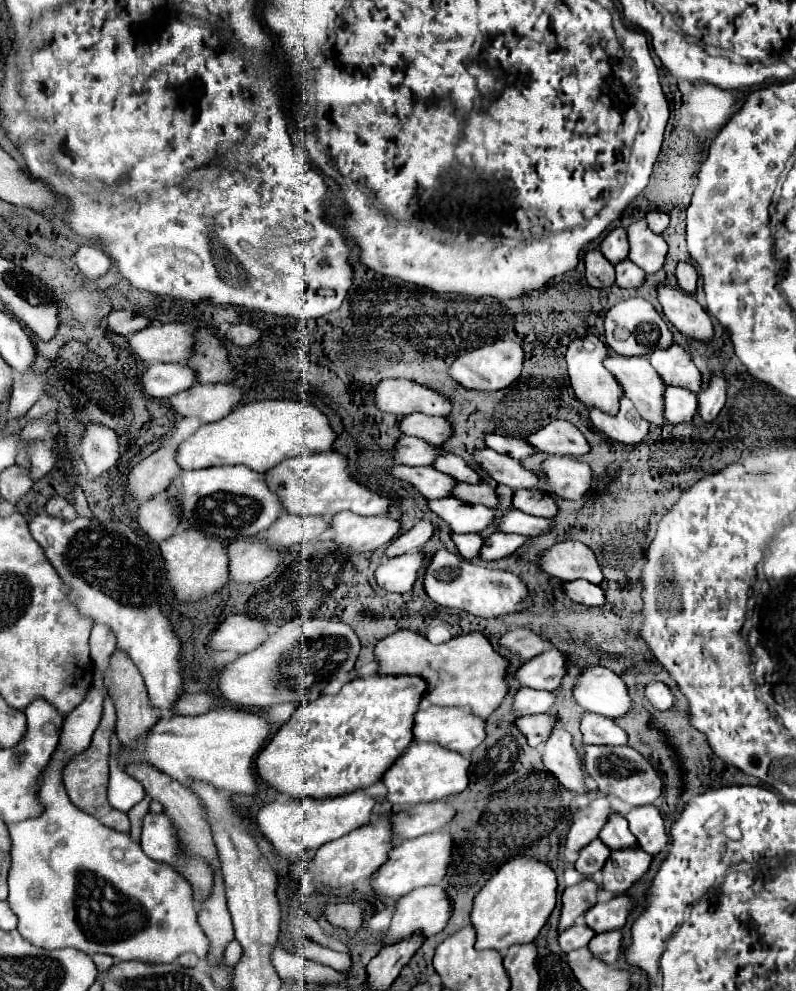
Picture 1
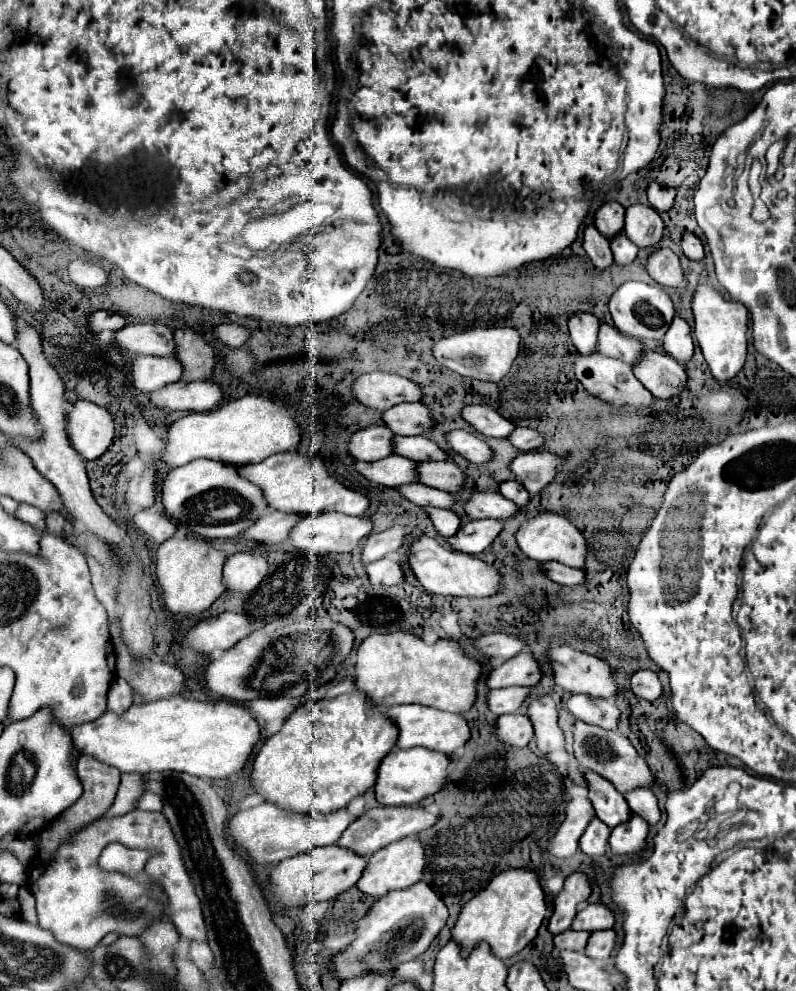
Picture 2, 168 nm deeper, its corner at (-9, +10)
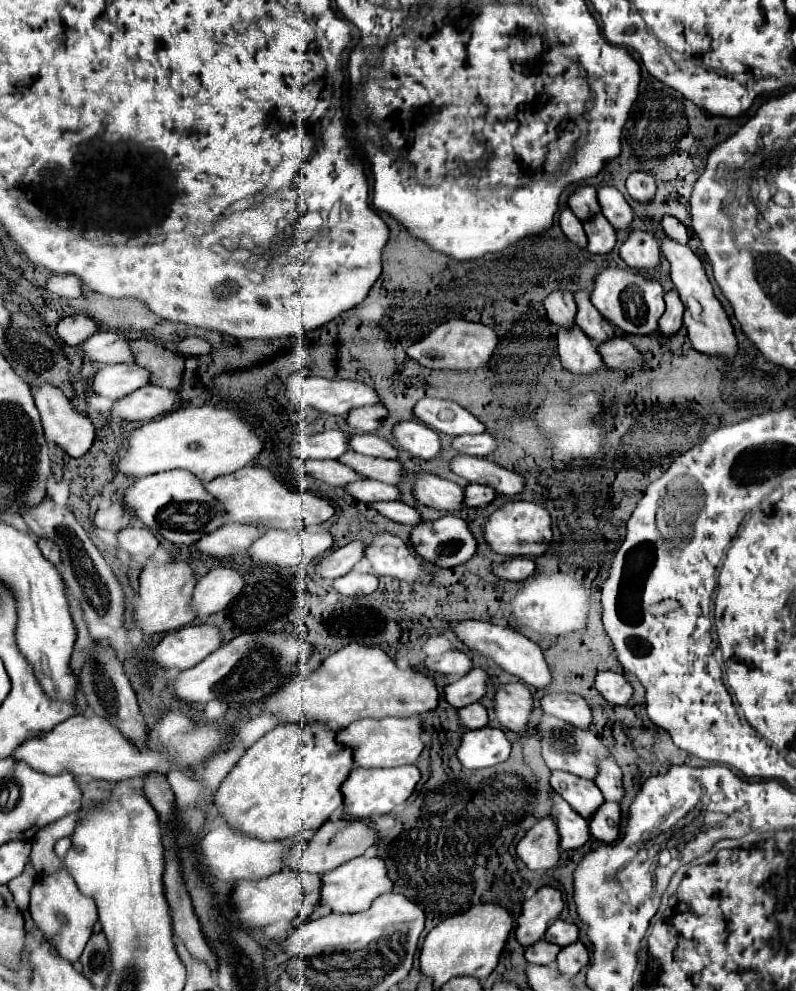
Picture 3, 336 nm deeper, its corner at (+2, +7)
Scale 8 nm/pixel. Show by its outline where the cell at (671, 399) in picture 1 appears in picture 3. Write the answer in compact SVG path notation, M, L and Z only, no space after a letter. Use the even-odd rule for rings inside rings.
M623 337L607 339L607 343L601 343L597 347L603 363L611 369L637 369L643 365L641 353Z

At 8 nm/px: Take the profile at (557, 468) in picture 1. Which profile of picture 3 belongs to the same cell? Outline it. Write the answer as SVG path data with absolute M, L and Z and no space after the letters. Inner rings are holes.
M455 455L447 461L447 469L457 477L463 477L467 483L481 483L493 487L497 493L515 495L523 489L523 479L515 471L507 471L487 459Z

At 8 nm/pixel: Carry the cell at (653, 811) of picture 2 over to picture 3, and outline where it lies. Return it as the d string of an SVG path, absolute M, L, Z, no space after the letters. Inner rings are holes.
M607 757L607 759L603 759L603 763L599 763L599 775L595 777L595 785L601 789L601 793L607 801L615 801L615 803L621 801L621 797L623 797L621 769L617 767L613 757Z

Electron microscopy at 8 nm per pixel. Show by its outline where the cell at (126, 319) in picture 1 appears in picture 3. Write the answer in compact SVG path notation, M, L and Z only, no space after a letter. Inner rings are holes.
M71 315L57 323L57 335L67 345L79 345L97 331L97 325L87 315Z

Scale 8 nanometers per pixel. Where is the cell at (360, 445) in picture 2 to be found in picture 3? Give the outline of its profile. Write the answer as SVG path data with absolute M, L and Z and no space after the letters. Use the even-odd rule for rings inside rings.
M333 429L333 431L323 431L317 435L303 435L295 433L291 437L291 453L295 457L303 459L337 459L341 457L349 447L349 433Z

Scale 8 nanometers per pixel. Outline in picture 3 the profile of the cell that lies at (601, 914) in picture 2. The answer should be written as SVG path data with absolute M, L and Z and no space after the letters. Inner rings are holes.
M557 919L557 921L545 931L543 941L553 943L553 945L559 945L559 947L567 947L567 945L575 943L577 937L579 937L579 931L577 931L577 925L575 925L575 923L565 923L563 919Z

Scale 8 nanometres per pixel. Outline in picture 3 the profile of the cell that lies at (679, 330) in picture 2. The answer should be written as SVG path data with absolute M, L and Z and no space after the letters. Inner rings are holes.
M673 289L673 291L667 291L665 293L665 313L661 315L659 319L659 331L665 335L665 337L671 337L675 335L681 325L683 325L683 303L679 299L679 293Z

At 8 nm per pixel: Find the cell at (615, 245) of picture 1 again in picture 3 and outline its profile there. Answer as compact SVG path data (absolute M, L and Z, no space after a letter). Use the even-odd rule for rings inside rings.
M581 185L581 187L577 187L575 193L569 195L567 205L575 213L577 219L587 221L595 213L599 213L599 203L597 203L597 197L595 197L595 187L593 185Z

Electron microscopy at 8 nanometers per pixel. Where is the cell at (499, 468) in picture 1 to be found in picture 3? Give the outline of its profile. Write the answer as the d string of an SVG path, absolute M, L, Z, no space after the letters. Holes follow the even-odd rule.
M419 421L397 423L393 429L393 437L397 449L403 449L417 459L431 459L441 451L439 435Z

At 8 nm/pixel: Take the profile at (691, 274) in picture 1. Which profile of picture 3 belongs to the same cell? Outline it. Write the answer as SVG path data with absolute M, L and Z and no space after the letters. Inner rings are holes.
M665 215L665 217L661 219L661 225L663 225L663 231L665 231L671 239L675 239L675 241L679 241L679 243L687 243L687 229L685 229L685 225L679 223L675 217Z

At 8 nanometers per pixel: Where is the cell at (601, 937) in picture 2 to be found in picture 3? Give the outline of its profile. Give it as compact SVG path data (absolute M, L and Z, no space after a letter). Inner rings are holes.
M579 941L577 943L571 943L567 947L563 947L557 955L557 969L563 973L563 975L577 975L581 967L585 967L589 963L589 955L587 955L587 949L585 945L581 945Z

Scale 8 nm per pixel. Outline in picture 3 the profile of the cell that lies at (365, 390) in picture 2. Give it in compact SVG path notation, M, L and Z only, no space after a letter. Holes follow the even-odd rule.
M299 371L299 373L285 377L281 383L283 383L285 395L289 397L289 401L295 407L311 407L311 409L317 409L317 411L329 413L329 415L347 415L347 411L353 407L379 403L375 389L365 385L365 383L357 383L357 381L347 381L347 379L337 381L337 379L325 379L325 377L311 377L311 375L303 375Z

